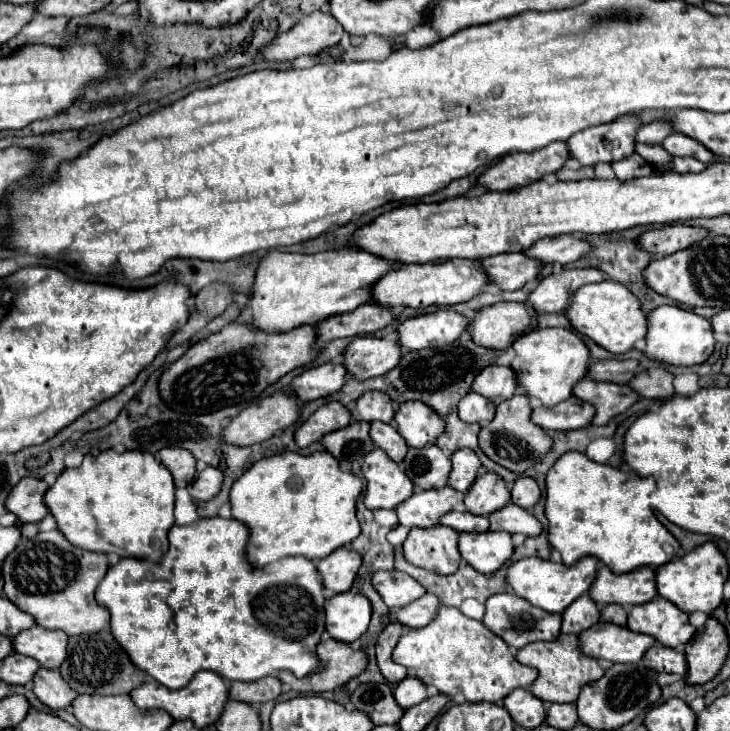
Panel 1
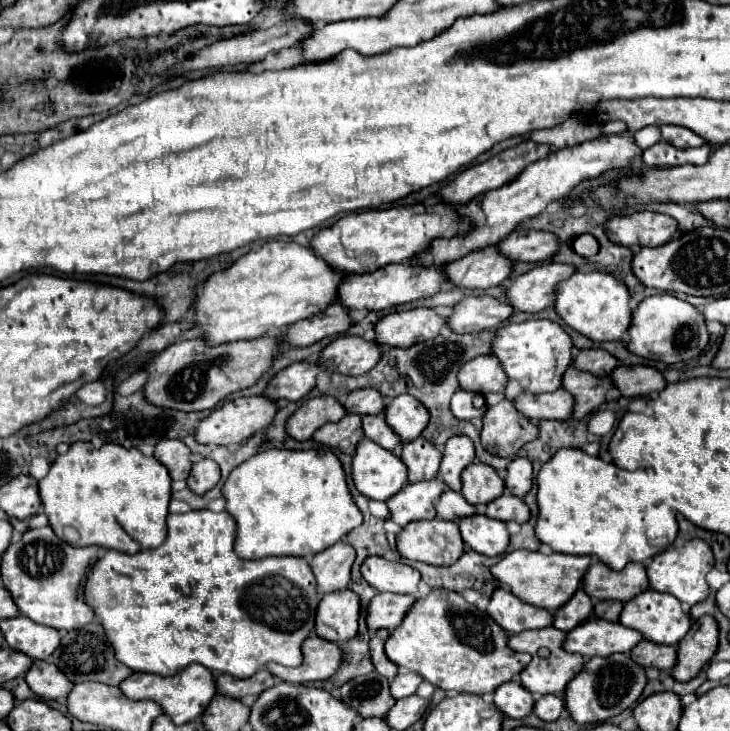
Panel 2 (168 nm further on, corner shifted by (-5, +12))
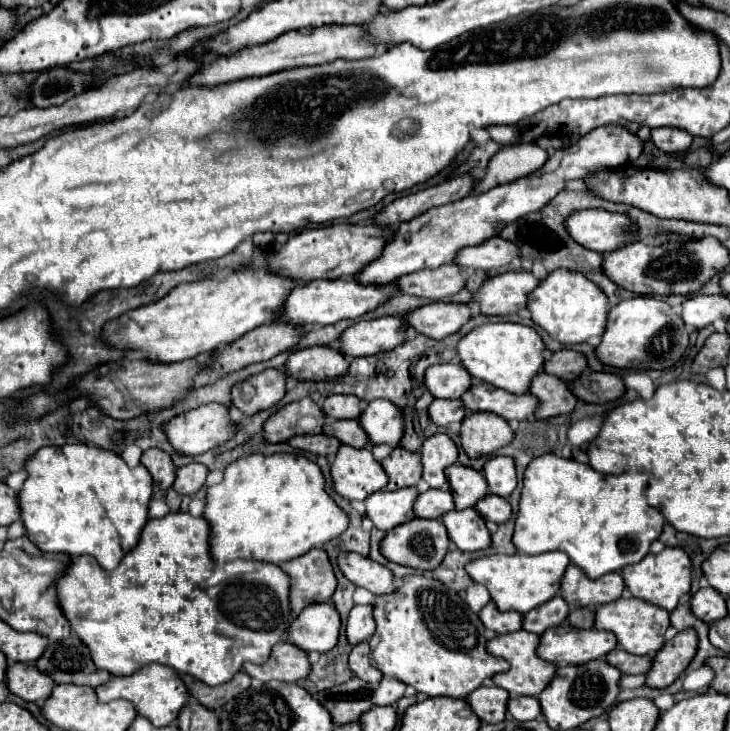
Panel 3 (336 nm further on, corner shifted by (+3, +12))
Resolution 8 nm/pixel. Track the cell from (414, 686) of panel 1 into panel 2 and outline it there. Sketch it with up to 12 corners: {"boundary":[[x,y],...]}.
{"boundary":[[402,670],[390,684],[390,694],[400,700],[412,696],[420,676]]}

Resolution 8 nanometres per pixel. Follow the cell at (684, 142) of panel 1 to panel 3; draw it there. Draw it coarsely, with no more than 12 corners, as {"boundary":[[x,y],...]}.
{"boundary":[[680,128],[651,130],[650,139],[660,152],[680,154],[692,136]]}

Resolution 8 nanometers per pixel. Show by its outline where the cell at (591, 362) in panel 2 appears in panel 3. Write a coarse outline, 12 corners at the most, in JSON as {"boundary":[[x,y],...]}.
{"boundary":[[576,350],[554,352],[544,372],[566,382],[588,370],[588,360]]}

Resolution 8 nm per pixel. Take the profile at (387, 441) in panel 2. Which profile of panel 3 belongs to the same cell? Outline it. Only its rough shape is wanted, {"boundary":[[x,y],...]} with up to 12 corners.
{"boundary":[[330,420],[324,434],[354,448],[370,446],[358,420]]}

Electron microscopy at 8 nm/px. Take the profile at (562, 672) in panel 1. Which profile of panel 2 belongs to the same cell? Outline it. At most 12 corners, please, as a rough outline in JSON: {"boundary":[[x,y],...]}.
{"boundary":[[548,626],[508,638],[532,662],[520,684],[532,694],[562,694],[584,658],[562,650],[564,632]]}

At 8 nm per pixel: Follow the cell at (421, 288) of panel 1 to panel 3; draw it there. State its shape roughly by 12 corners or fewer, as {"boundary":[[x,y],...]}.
{"boundary":[[356,278],[298,284],[284,320],[298,326],[360,318],[390,300]]}

